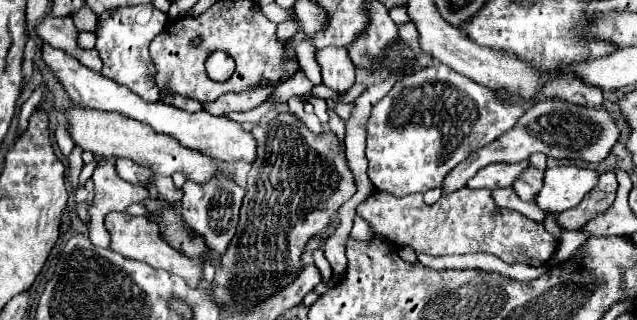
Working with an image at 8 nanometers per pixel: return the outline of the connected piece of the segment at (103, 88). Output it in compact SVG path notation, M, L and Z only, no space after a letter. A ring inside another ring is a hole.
M49 44L43 46L43 60L57 74L57 78L61 80L61 84L69 92L73 104L77 104L77 106L85 106L85 108L89 106L93 110L117 112L121 116L133 118L137 122L143 122L143 124L151 126L157 134L171 136L179 144L183 144L185 148L199 150L199 152L203 152L203 154L207 154L207 156L211 156L215 160L223 160L223 162L245 160L245 162L251 162L253 156L255 156L253 136L249 136L247 130L243 130L237 122L233 122L233 120L229 120L225 116L213 116L213 114L209 114L205 110L203 112L187 112L187 110L169 106L169 104L165 104L161 100L147 102L141 96L137 96L135 92L129 92L129 88L105 78L99 72L89 70L77 58L73 58L67 52L61 52L59 48L53 48Z

